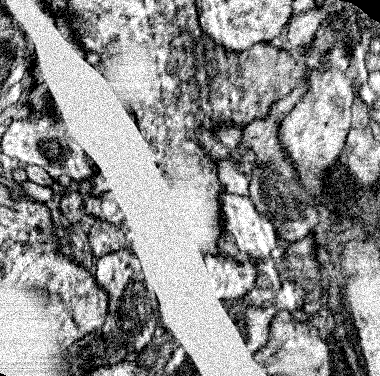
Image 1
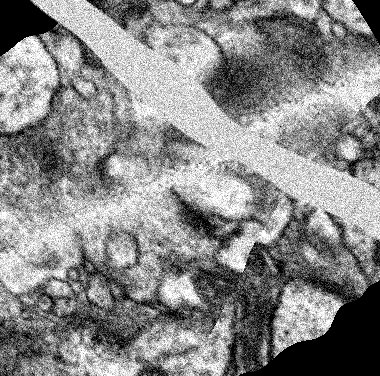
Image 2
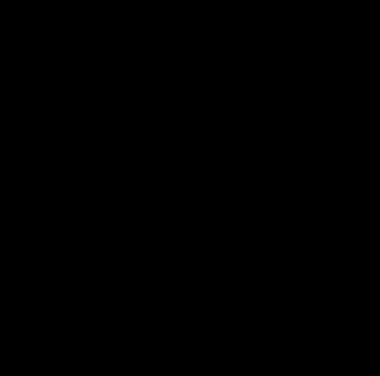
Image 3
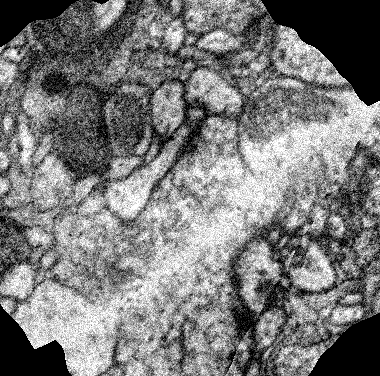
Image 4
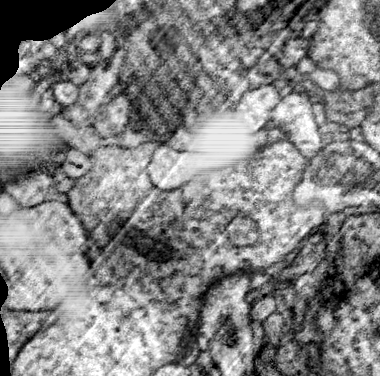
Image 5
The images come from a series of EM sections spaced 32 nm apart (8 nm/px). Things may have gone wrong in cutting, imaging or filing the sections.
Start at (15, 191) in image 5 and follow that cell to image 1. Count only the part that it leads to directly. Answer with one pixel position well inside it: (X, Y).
(304, 25)

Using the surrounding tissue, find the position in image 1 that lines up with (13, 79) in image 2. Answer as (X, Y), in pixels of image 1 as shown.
(245, 0)

